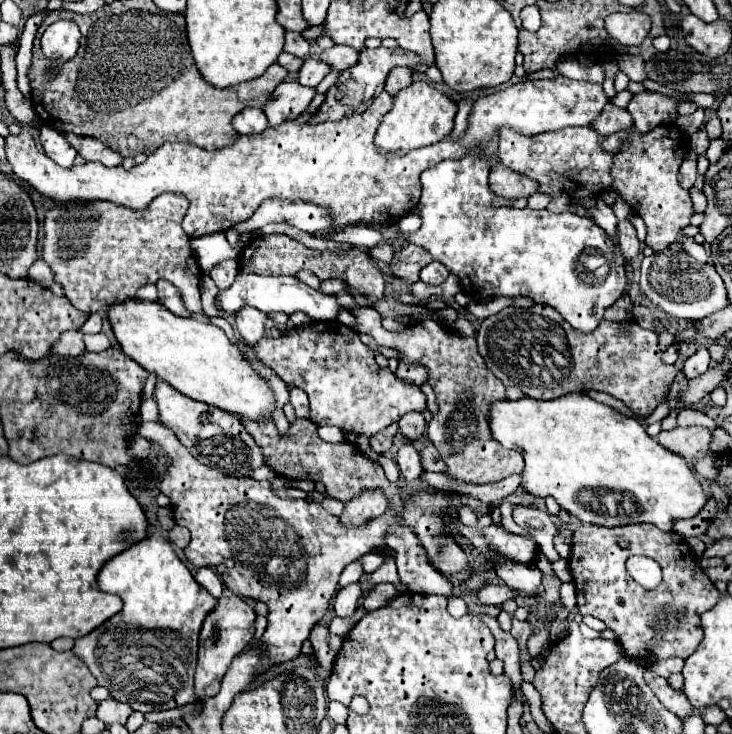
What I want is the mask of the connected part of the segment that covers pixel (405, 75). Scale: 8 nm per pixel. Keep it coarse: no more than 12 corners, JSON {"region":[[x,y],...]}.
{"region":[[399,66],[389,72],[385,90],[395,96],[413,82],[413,70]]}

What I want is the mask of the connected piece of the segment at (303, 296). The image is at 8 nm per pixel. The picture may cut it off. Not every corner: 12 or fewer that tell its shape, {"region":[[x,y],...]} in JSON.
{"region":[[239,272],[215,302],[227,314],[243,306],[265,314],[305,312],[335,320],[337,296],[297,276]]}

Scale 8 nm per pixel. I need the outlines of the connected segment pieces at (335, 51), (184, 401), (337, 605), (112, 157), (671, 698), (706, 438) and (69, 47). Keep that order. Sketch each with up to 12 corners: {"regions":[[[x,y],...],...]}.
{"regions":[[[339,46],[323,50],[319,58],[333,70],[357,64],[359,50]],[[163,380],[159,420],[199,462],[249,476],[263,450],[237,416]],[[345,586],[337,592],[333,612],[351,618],[357,610],[361,586]],[[65,134],[85,158],[117,166],[123,156],[105,142],[79,134]],[[645,672],[645,682],[659,702],[685,718],[691,704],[683,690],[669,686],[667,678]],[[677,426],[657,440],[687,462],[709,452],[713,430]],[[57,20],[41,36],[43,54],[69,62],[81,32],[73,20]]]}

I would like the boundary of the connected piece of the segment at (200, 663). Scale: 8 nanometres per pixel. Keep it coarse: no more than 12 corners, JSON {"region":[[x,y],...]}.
{"region":[[221,596],[199,634],[195,694],[217,694],[255,634],[255,610]]}

